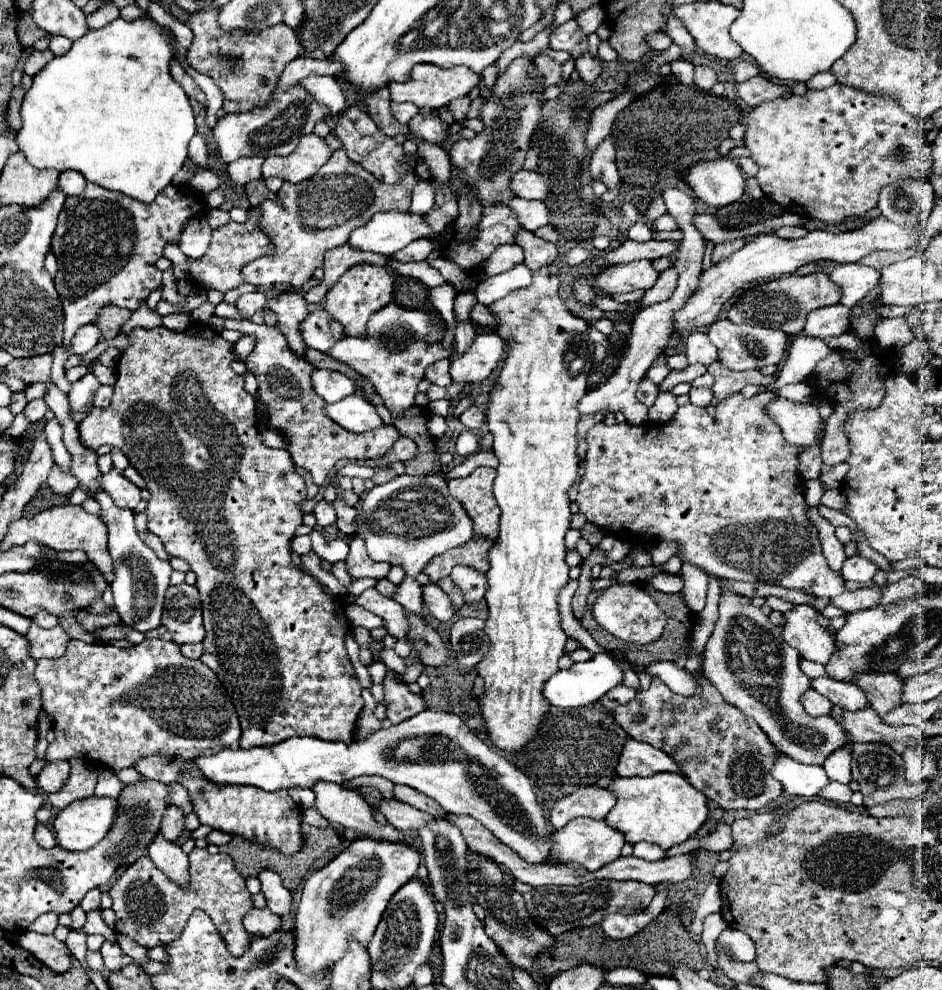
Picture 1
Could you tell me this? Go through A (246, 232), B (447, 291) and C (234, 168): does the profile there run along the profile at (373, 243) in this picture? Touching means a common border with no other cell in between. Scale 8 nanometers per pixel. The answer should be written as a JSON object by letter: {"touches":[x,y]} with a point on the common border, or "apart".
{"A":"apart","B":"apart","C":"apart"}

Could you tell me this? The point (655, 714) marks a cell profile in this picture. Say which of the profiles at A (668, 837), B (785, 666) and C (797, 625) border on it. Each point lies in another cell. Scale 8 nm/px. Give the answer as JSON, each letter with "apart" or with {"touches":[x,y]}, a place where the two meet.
{"A":{"touches":[695,787]},"B":{"touches":[740,710]},"C":"apart"}

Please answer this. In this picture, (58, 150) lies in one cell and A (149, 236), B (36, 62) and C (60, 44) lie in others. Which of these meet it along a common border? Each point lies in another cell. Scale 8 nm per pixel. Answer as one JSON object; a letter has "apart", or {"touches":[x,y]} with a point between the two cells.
{"A":{"touches":[126,194]},"B":{"touches":[43,67]},"C":{"touches":[66,52]}}

